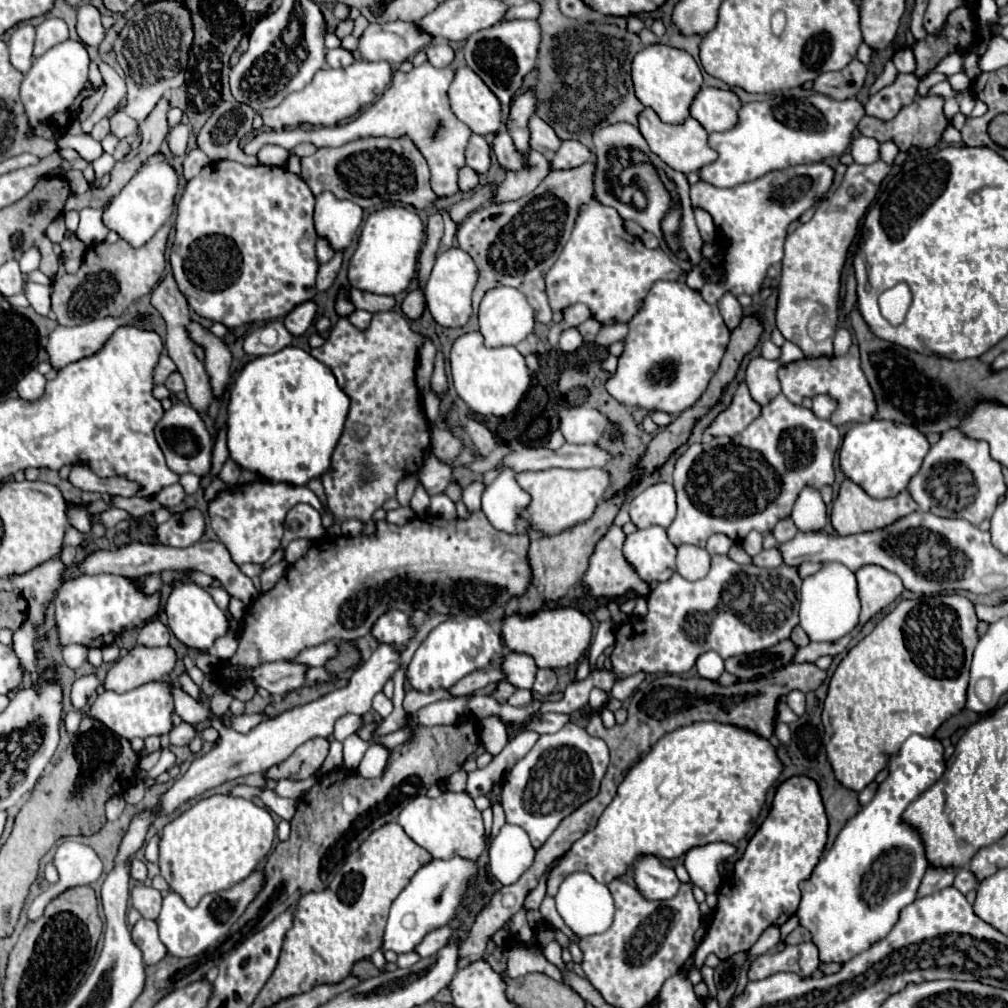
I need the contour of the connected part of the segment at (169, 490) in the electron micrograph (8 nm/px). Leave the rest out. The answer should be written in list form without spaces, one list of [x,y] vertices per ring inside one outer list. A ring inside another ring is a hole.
[[[175,483],[175,485],[165,487],[163,491],[159,491],[159,495],[155,495],[155,499],[167,508],[174,508],[185,499],[185,491],[179,483]]]

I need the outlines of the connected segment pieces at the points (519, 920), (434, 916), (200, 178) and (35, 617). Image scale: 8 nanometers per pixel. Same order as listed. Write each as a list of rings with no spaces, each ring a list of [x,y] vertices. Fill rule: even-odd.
[[[519,911],[519,913],[511,919],[511,923],[513,923],[513,927],[517,927],[517,929],[513,929],[513,931],[515,931],[517,937],[521,939],[521,945],[517,945],[515,949],[509,951],[507,975],[509,975],[511,979],[517,979],[517,977],[521,977],[521,975],[525,975],[525,973],[545,973],[545,975],[553,977],[555,981],[561,981],[561,983],[563,983],[561,971],[543,957],[541,949],[535,947],[535,943],[533,943],[533,931],[531,931],[529,925],[525,923],[523,911]]]
[[[459,857],[449,861],[433,859],[429,865],[423,865],[391,905],[381,951],[385,953],[391,949],[395,953],[409,953],[431,929],[447,925],[455,917],[457,907],[461,907],[461,899],[465,891],[471,889],[477,871],[477,863],[467,863],[467,859]]]
[[[213,161],[201,169],[197,177],[193,177],[179,203],[177,203],[177,221],[175,221],[175,241],[171,247],[171,269],[175,275],[175,281],[181,289],[181,293],[187,297],[191,309],[199,313],[201,317],[207,317],[211,321],[219,321],[227,327],[239,327],[245,323],[255,323],[255,321],[273,321],[273,319],[283,319],[287,313],[291,313],[299,303],[309,301],[317,291],[315,291],[315,275],[317,275],[317,259],[315,259],[315,225],[313,225],[313,209],[315,209],[315,197],[307,183],[303,183],[301,177],[281,169],[281,167],[267,167],[267,165],[255,165],[255,167],[245,167],[235,161]]]
[[[53,559],[35,567],[35,571],[29,571],[27,575],[15,575],[15,579],[11,579],[29,601],[27,619],[35,629],[45,623],[47,605],[55,599],[57,591],[67,581],[65,571],[65,563],[61,559]]]

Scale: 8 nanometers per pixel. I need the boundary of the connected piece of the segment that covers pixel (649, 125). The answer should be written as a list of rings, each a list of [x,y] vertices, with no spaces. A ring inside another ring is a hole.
[[[647,107],[643,115],[639,115],[639,131],[645,137],[645,141],[649,141],[649,147],[653,153],[657,153],[663,161],[667,161],[671,167],[675,167],[685,175],[691,171],[701,171],[707,165],[707,161],[711,163],[717,159],[717,151],[713,151],[708,145],[709,133],[703,129],[699,121],[691,117],[683,125],[669,125],[669,123],[663,123],[659,115]]]

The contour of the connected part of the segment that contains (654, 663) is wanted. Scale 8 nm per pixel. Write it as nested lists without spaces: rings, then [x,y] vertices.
[[[713,555],[709,573],[699,581],[687,581],[681,575],[673,575],[671,579],[657,583],[651,589],[651,595],[647,597],[649,611],[641,621],[627,621],[625,625],[619,625],[613,653],[609,655],[611,669],[605,667],[593,667],[589,671],[589,677],[583,681],[571,681],[565,689],[565,697],[557,703],[545,701],[541,711],[555,711],[555,713],[575,713],[581,709],[593,687],[599,687],[603,691],[611,691],[613,685],[629,675],[635,675],[637,671],[643,673],[687,673],[699,659],[699,655],[707,651],[717,651],[723,659],[743,655],[743,653],[755,653],[767,647],[773,647],[775,643],[787,639],[791,635],[791,629],[799,623],[799,605],[797,599],[791,601],[791,607],[777,613],[761,613],[761,605],[755,605],[755,599],[751,599],[749,585],[751,575],[755,573],[781,573],[781,581],[791,581],[791,591],[799,591],[801,577],[799,567],[781,565],[777,571],[759,569],[755,565],[739,565],[729,559],[729,555]]]

